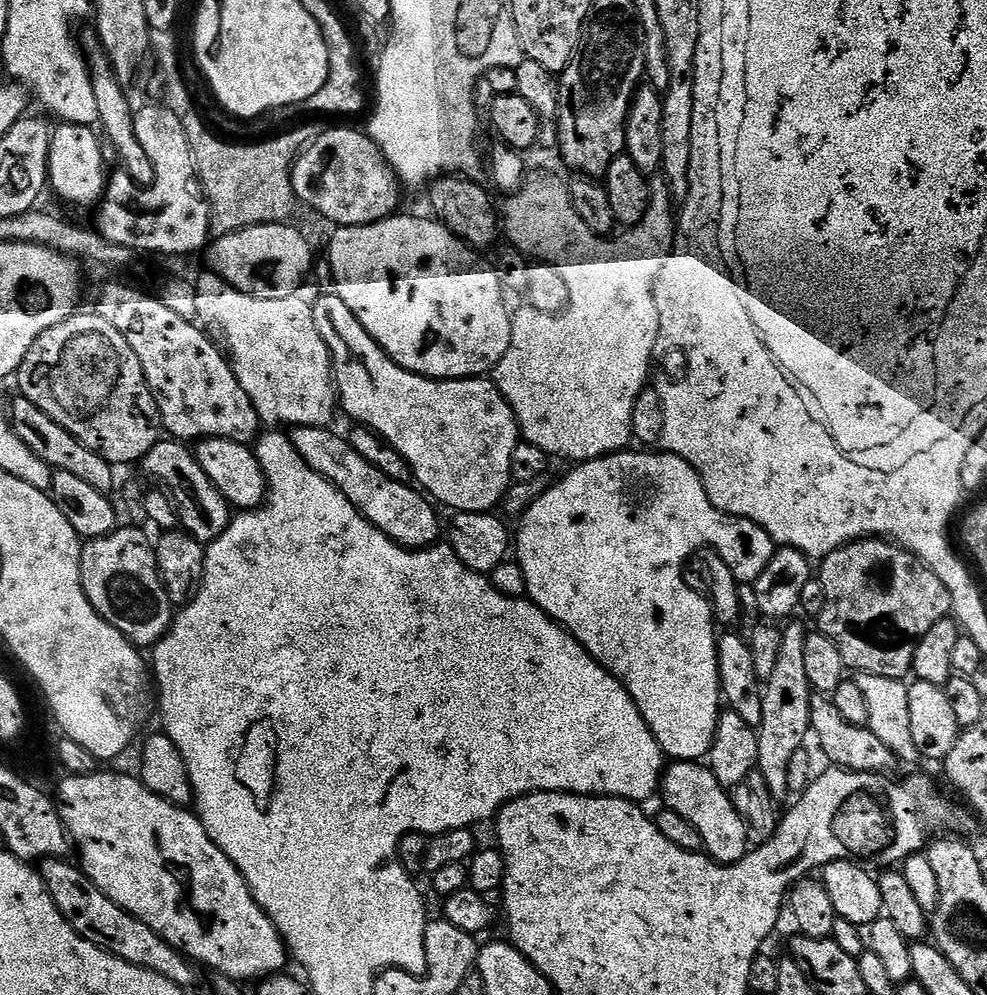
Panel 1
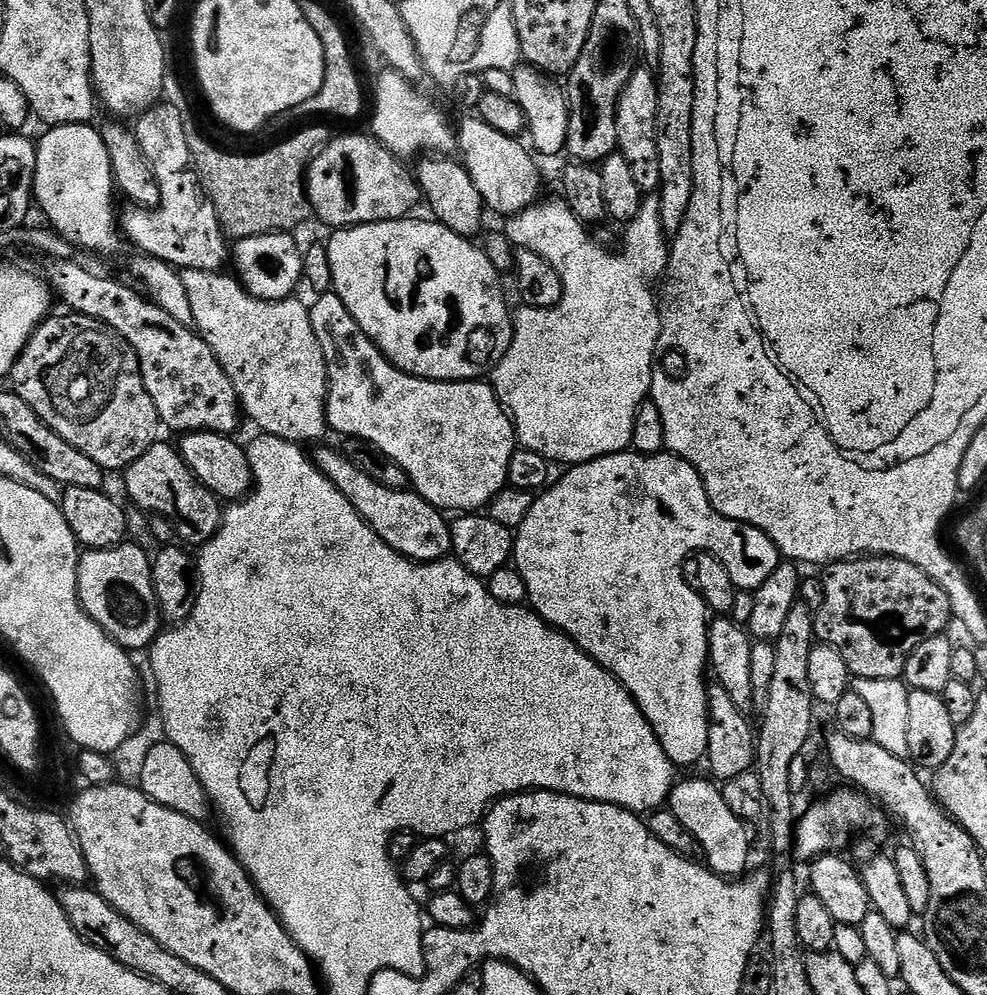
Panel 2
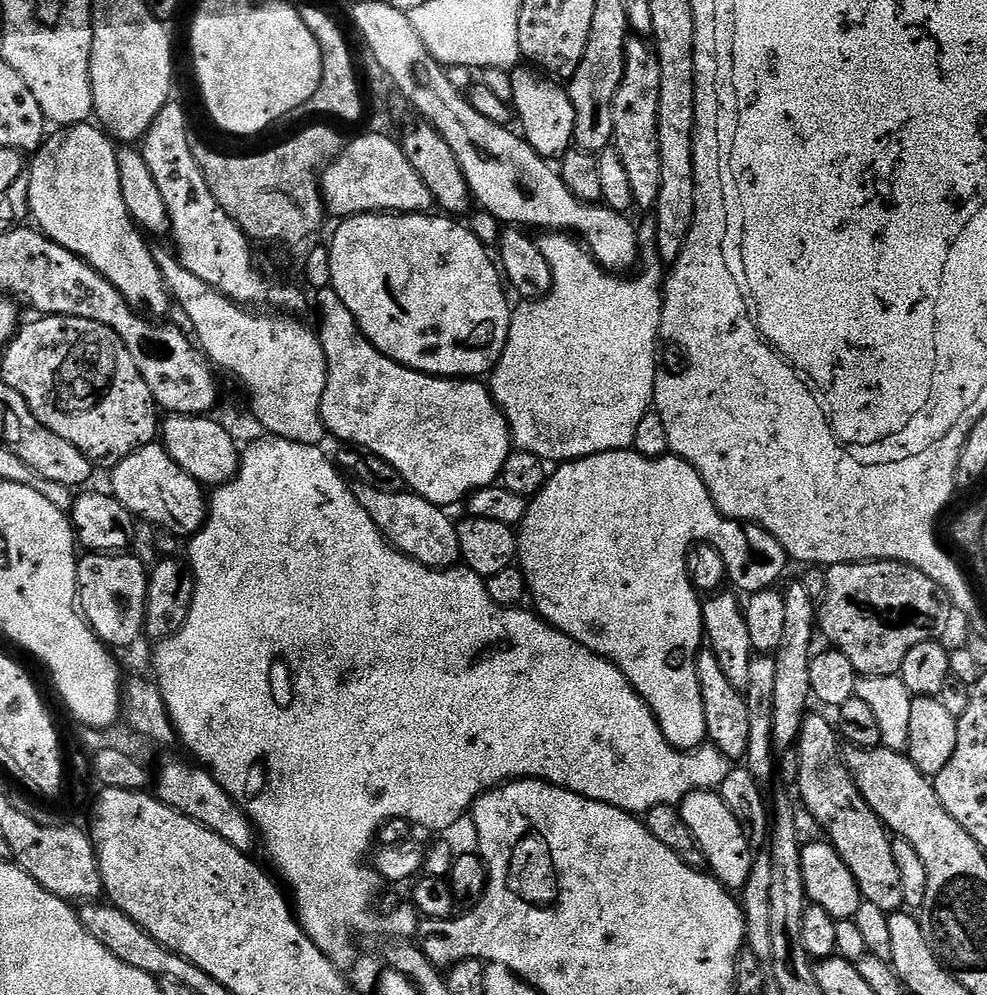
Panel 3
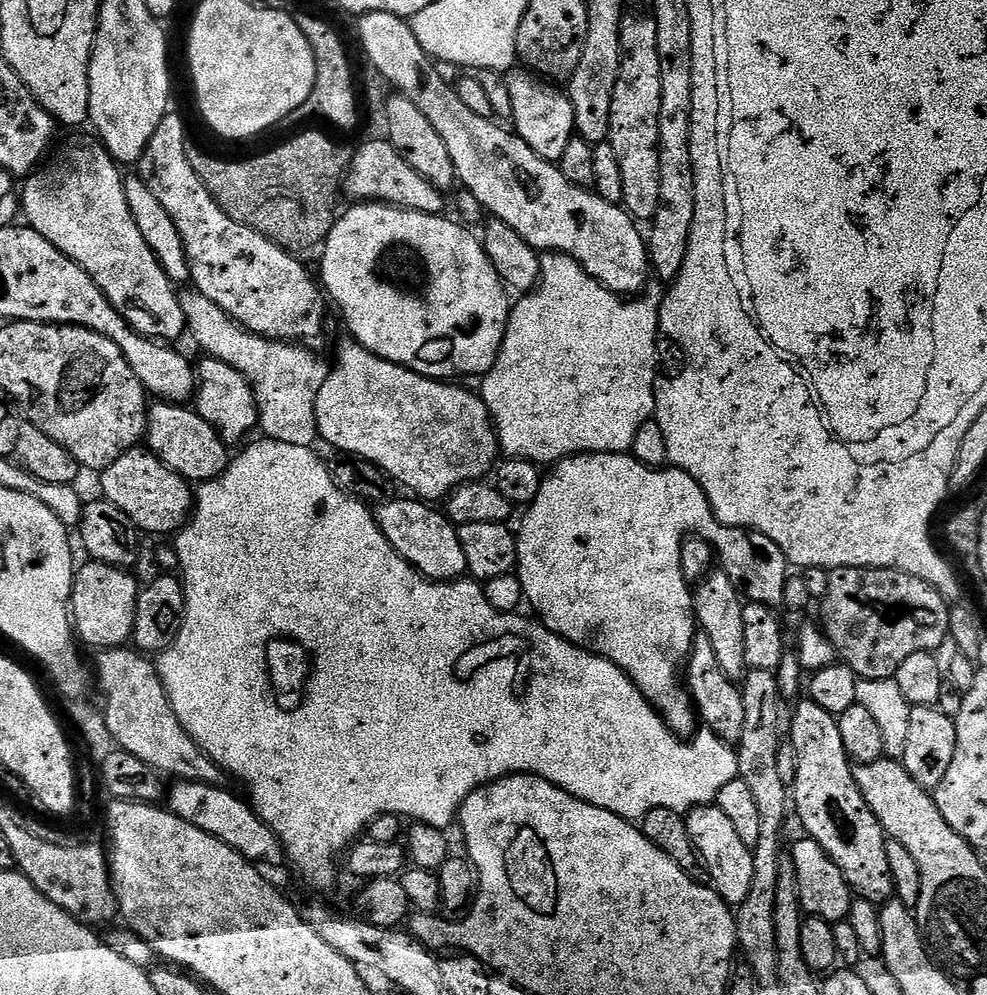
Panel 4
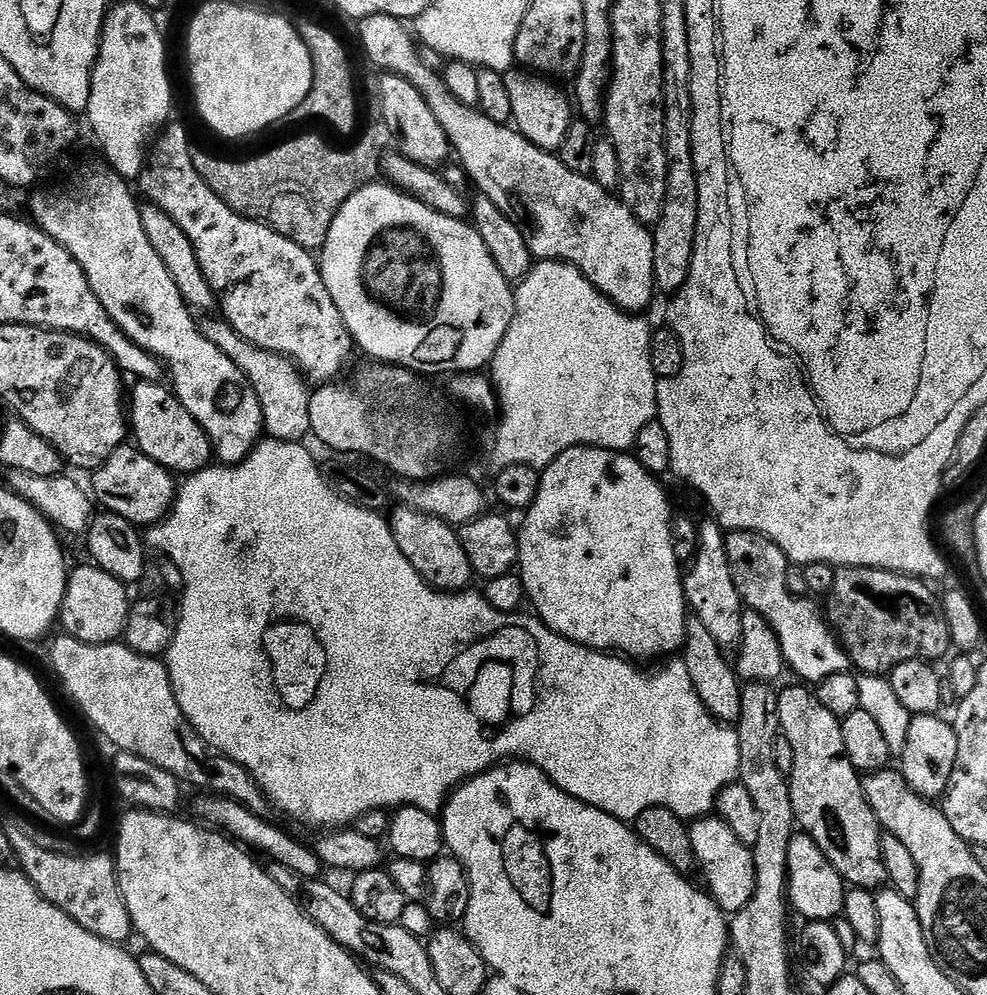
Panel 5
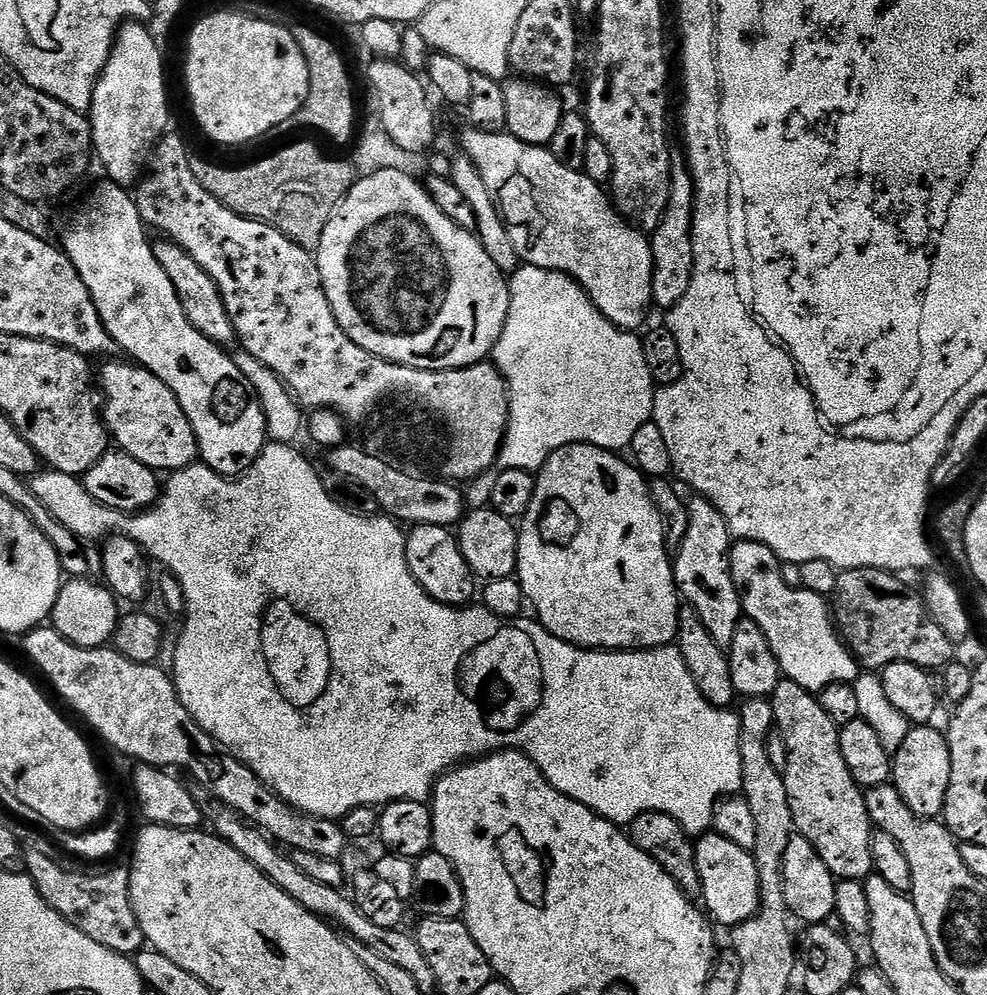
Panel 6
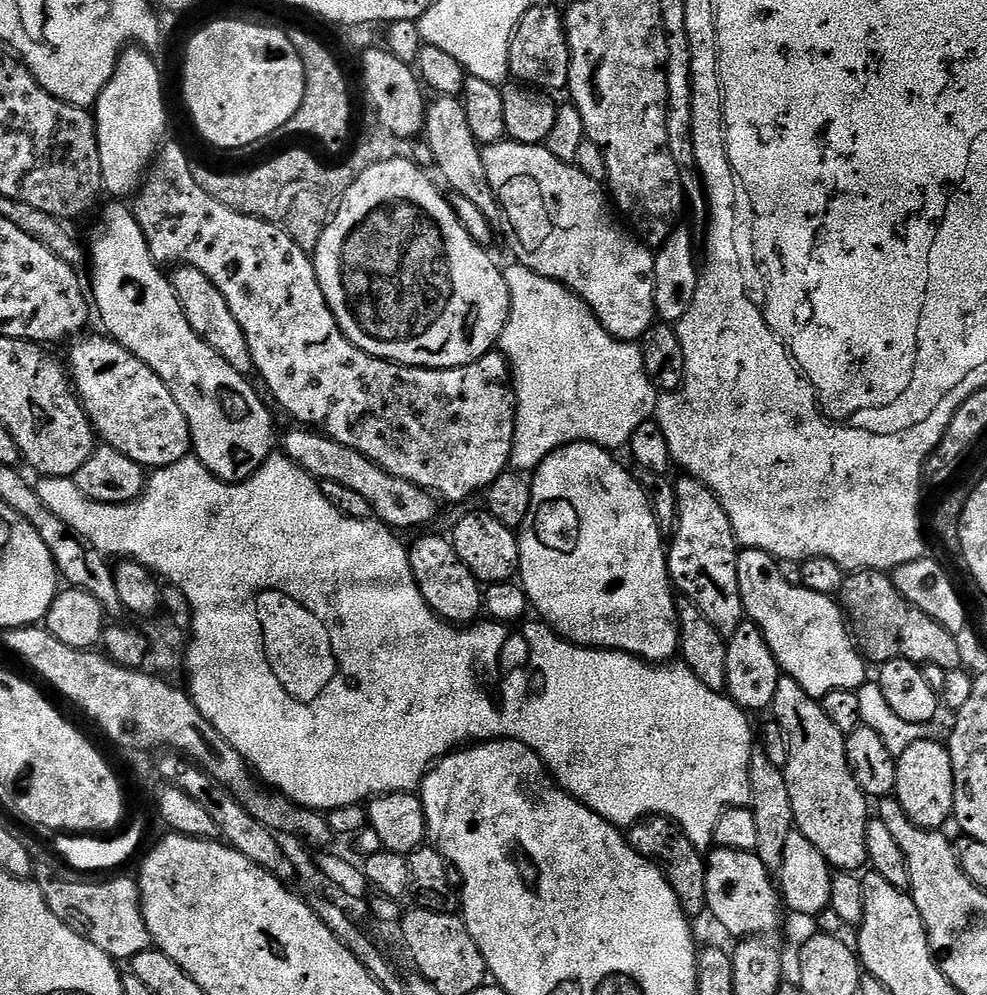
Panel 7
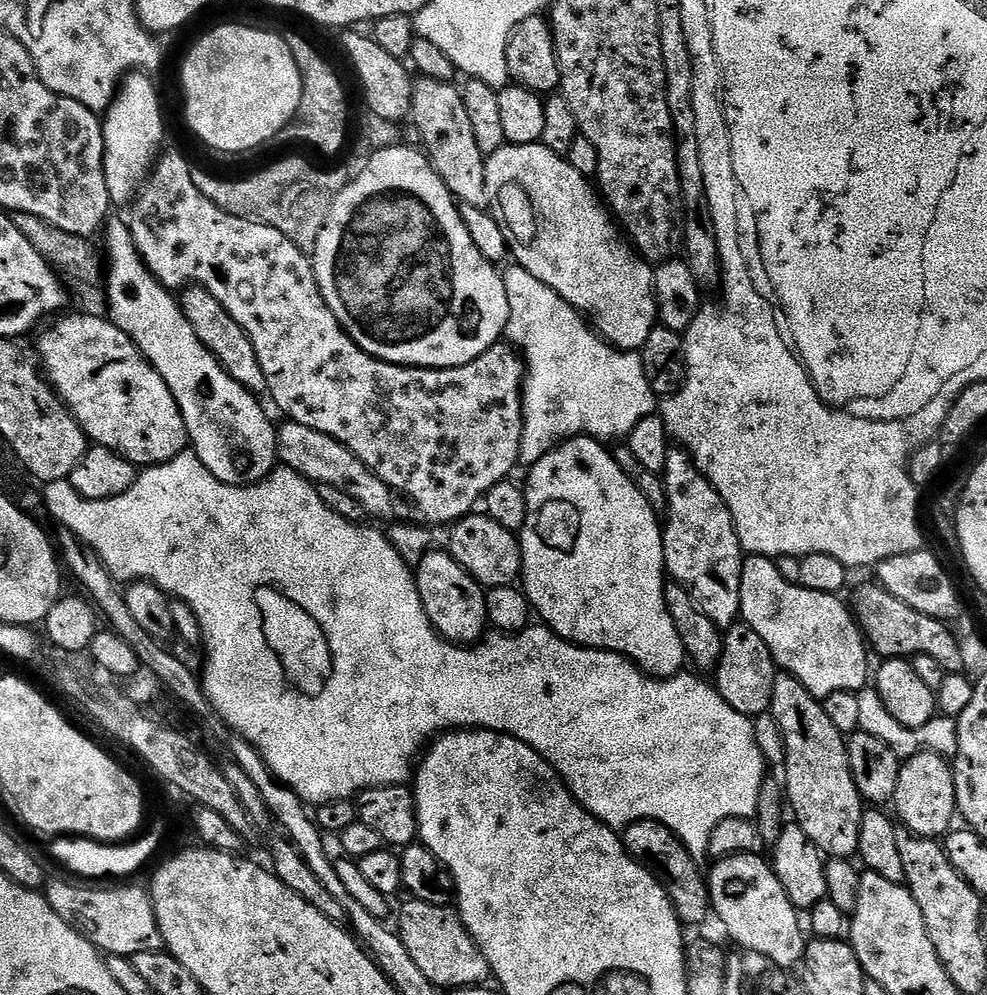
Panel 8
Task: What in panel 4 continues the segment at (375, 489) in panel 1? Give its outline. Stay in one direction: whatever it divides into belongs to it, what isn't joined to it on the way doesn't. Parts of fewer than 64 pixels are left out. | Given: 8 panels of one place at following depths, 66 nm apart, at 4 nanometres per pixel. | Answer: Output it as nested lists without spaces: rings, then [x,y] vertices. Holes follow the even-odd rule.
[[[419,498],[396,500],[392,504],[392,525],[387,525],[388,541],[400,555],[433,582],[447,582],[461,579],[467,573],[466,554],[462,550],[457,525],[448,519],[443,511],[431,508],[431,503]]]

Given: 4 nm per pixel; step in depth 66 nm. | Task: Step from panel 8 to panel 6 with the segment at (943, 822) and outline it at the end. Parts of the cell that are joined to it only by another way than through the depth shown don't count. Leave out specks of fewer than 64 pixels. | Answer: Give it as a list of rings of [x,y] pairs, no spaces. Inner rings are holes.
[[[936,726],[909,727],[902,746],[892,757],[891,783],[896,785],[898,794],[914,810],[914,814],[921,818],[936,818],[943,813],[946,802],[946,790],[950,786],[950,746],[948,737]]]

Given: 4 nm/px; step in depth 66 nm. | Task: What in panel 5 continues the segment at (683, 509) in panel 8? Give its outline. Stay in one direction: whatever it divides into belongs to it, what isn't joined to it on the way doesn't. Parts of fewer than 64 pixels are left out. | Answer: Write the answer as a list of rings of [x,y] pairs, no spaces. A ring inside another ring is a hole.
[[[708,518],[708,521],[698,528],[698,547],[695,556],[690,561],[692,569],[683,573],[684,582],[684,598],[687,607],[690,609],[691,615],[698,618],[698,622],[706,625],[706,630],[710,630],[710,634],[714,637],[714,642],[718,642],[718,646],[723,650],[735,649],[740,643],[740,635],[742,634],[742,618],[746,611],[745,601],[740,598],[740,591],[736,589],[736,577],[732,575],[732,567],[728,561],[728,551],[726,550],[726,542],[728,537],[725,529],[721,528],[715,519]]]

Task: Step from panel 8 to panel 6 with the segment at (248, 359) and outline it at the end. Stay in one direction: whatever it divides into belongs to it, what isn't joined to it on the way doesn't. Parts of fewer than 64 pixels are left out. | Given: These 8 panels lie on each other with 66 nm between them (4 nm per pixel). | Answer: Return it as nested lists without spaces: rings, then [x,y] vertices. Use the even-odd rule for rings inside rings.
[[[160,238],[159,241],[157,239],[153,243],[152,249],[154,258],[158,258],[158,266],[162,266],[162,270],[166,270],[166,278],[170,278],[170,282],[174,282],[174,290],[182,302],[182,310],[186,314],[190,326],[194,326],[194,330],[198,330],[216,344],[235,345],[238,337],[230,322],[230,314],[226,310],[224,296],[218,290],[214,278],[210,278],[210,274],[206,274],[206,270],[202,270],[202,266],[198,266],[198,262],[194,262],[192,255],[175,240]]]

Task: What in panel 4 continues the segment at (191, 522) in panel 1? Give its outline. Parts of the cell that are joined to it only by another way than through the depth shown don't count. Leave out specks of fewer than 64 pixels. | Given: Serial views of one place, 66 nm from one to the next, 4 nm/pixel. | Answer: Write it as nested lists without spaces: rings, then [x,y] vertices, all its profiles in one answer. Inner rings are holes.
[[[140,451],[124,452],[99,473],[100,488],[104,491],[101,493],[103,499],[125,512],[141,533],[164,538],[167,532],[175,534],[187,524],[194,507],[194,488],[184,477],[170,470],[170,466],[153,456],[151,451]]]

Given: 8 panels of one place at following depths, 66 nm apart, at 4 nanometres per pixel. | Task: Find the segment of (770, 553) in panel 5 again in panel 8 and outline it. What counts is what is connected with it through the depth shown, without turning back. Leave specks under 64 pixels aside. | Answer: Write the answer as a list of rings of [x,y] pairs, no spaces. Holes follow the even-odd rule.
[[[749,555],[742,566],[740,615],[743,623],[750,625],[762,637],[762,642],[766,642],[777,669],[802,682],[802,686],[806,686],[806,690],[810,690],[810,694],[817,698],[835,692],[859,694],[870,684],[870,668],[868,672],[870,649],[859,624],[856,623],[851,607],[845,601],[843,604],[840,599],[839,595],[822,594],[818,590],[806,590],[800,583],[786,582],[786,578],[778,574],[775,559]]]

